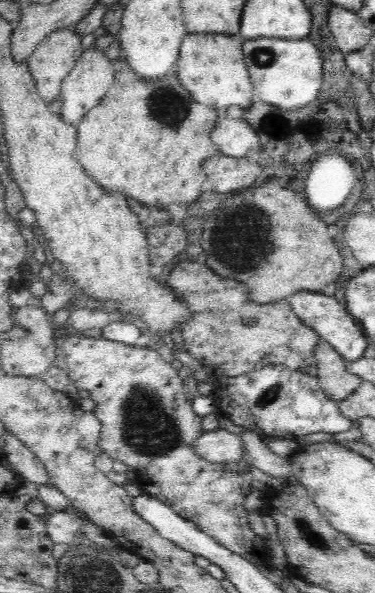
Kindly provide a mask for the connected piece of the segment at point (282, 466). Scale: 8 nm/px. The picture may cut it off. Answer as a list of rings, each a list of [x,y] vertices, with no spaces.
[[[244,429],[240,434],[243,445],[246,447],[247,458],[250,465],[260,469],[272,477],[291,478],[290,463],[280,458],[262,442],[258,432]]]

